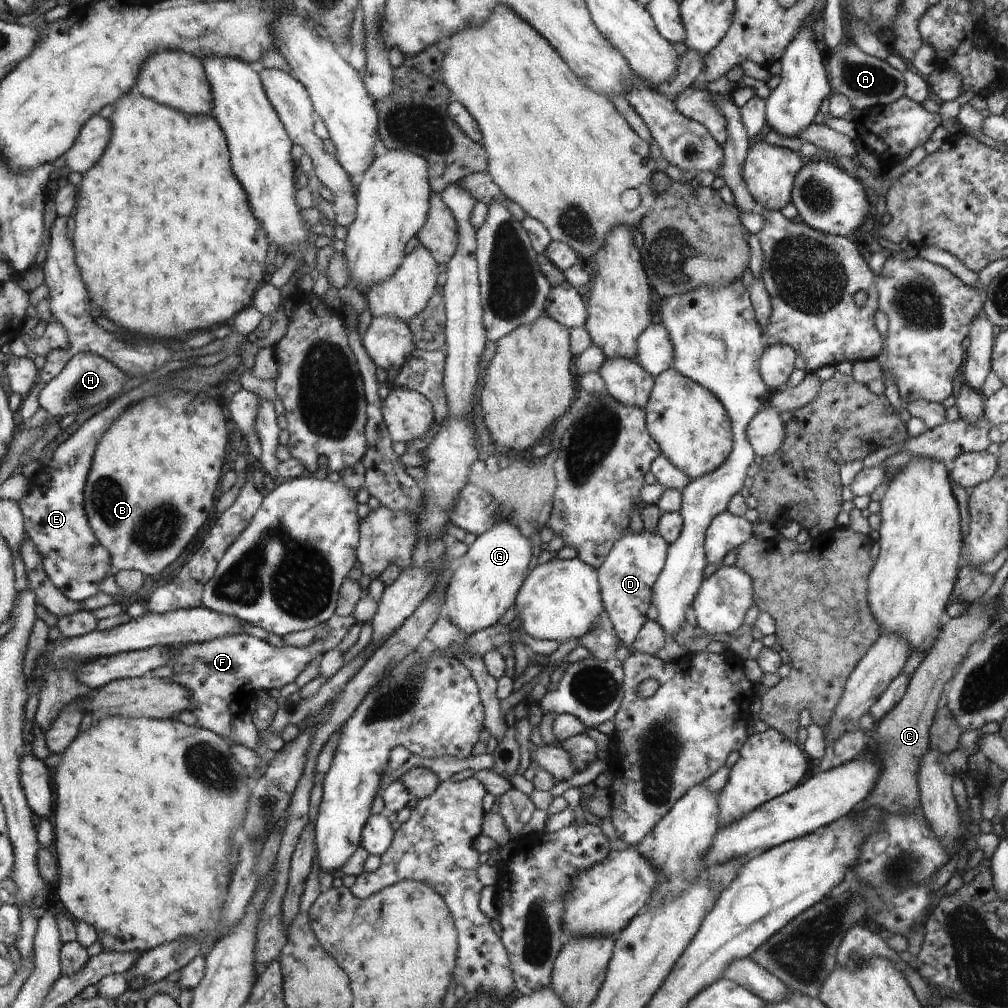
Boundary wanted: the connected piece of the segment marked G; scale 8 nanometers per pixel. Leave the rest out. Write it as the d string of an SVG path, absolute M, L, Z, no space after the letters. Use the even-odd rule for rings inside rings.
M512 522L494 524L467 547L464 562L451 575L446 587L444 611L450 622L464 632L474 634L491 627L508 608L514 606L516 592L522 588L526 574L530 574L532 542Z

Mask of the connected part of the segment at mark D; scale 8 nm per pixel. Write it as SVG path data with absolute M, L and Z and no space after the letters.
M628 529L628 534L615 543L606 562L598 569L606 613L619 641L628 649L648 620L646 610L653 604L653 586L664 568L668 545L661 534L644 529L634 534Z

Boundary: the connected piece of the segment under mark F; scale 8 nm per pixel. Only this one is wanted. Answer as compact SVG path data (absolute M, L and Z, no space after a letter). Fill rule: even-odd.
M334 614L327 622L324 630L316 632L314 642L308 648L289 645L277 648L248 634L230 634L210 642L182 644L176 647L178 652L170 664L174 670L170 680L183 684L192 692L194 706L190 711L197 717L200 727L230 738L232 746L240 746L231 738L231 730L232 736L236 736L236 720L240 720L245 713L252 713L260 692L281 689L294 682L314 658L341 644L350 627L358 621L353 615L342 618Z

